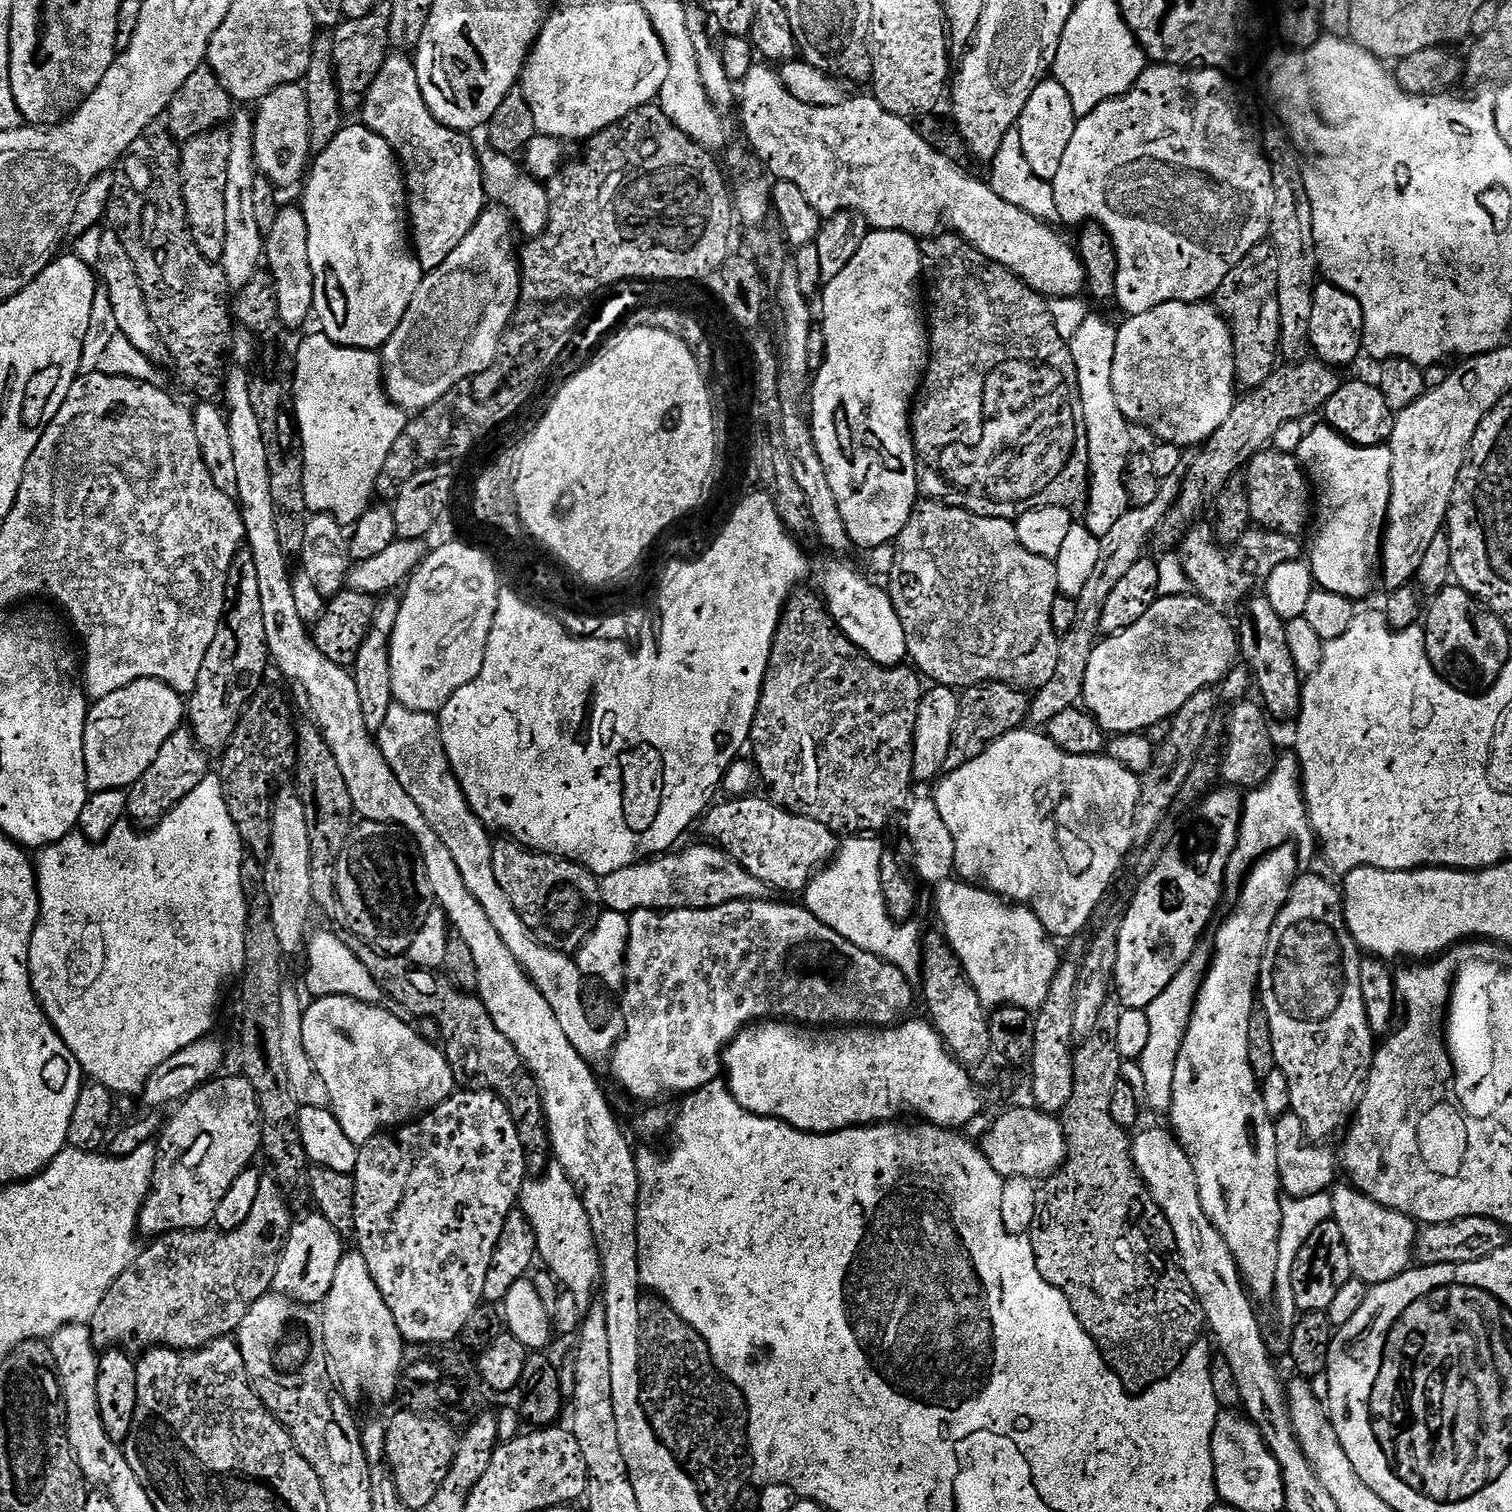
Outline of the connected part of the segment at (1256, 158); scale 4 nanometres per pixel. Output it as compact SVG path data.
M1153 63L1145 67L1138 82L1129 92L1102 102L1102 106L1077 119L1074 135L1070 137L1066 155L1062 157L1062 166L1058 166L1058 174L1054 174L1050 181L1054 190L1054 206L1058 206L1061 225L1080 226L1085 222L1095 222L1108 231L1118 254L1115 303L1121 304L1128 316L1146 314L1146 310L1154 310L1154 306L1162 306L1166 302L1199 304L1215 297L1226 274L1230 274L1230 270L1234 270L1234 266L1238 266L1238 262L1242 262L1242 258L1246 258L1246 254L1250 254L1254 246L1269 239L1268 227L1274 210L1272 165L1268 163L1264 153L1261 125L1256 125L1256 108L1252 105L1251 98L1240 92L1239 86L1232 80L1235 79L1215 68Z

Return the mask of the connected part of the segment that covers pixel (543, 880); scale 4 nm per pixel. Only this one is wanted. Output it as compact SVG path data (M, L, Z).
M511 838L493 843L493 868L505 898L541 944L565 954L579 952L604 908L599 879L589 868L562 856L533 852Z

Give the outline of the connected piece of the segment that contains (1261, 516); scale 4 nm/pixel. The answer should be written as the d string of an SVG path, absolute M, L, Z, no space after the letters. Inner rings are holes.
M1265 450L1253 456L1246 465L1248 502L1246 511L1256 519L1255 523L1268 532L1286 534L1287 536L1303 537L1303 532L1310 528L1310 517L1314 512L1314 492L1310 481L1300 466L1299 460L1291 452Z

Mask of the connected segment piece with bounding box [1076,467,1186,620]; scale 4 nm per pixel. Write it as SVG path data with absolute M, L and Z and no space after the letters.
M1181 467L1171 475L1161 478L1158 495L1152 502L1129 507L1122 517L1114 522L1110 530L1100 538L1101 548L1098 564L1094 567L1090 580L1084 584L1082 592L1076 597L1077 616L1080 620L1098 620L1101 616L1102 606L1105 605L1106 598L1114 590L1119 579L1138 560L1143 559L1145 553L1143 552L1144 548L1145 550L1147 549L1153 533L1159 528L1161 522L1169 512L1170 506L1180 496L1185 475L1185 469Z

